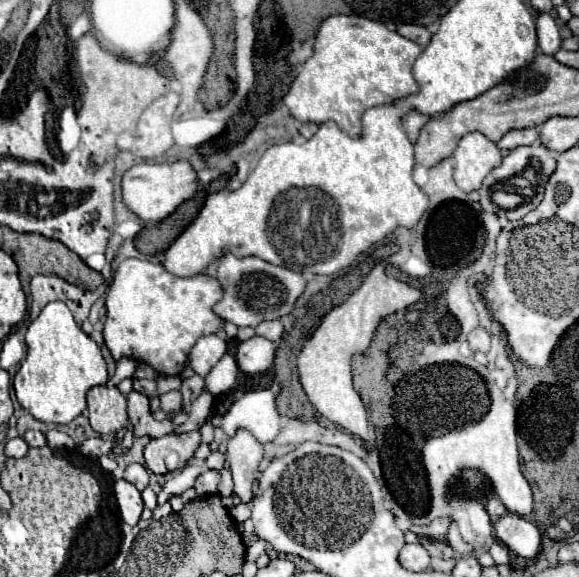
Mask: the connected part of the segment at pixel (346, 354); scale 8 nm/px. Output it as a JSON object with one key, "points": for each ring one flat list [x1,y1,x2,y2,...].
{"points":[[376,264,362,286,340,306,332,308,316,332,306,340,300,356,298,356,298,372,304,392,312,406,330,422,338,424,340,428,348,430,348,434,362,438,364,442,374,442,374,432,368,422,368,412,352,388,352,372,350,372,350,358,356,352,364,352,370,346,376,326,388,314,408,308,422,296,420,290,410,288,408,284,390,278,384,274,384,264]]}

